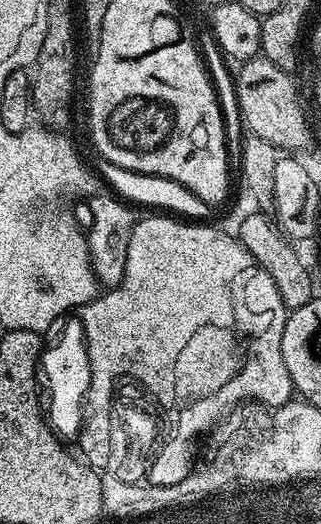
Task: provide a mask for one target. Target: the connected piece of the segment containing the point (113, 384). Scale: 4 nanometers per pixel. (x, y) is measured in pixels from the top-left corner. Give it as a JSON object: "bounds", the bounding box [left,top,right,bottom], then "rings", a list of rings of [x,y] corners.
{"bounds":[78,216,295,486],"rings":[[[154,216],[158,218],[146,218],[135,221],[134,231],[132,232],[132,240],[128,244],[128,256],[126,257],[126,269],[121,275],[119,284],[115,290],[99,293],[97,298],[92,299],[87,306],[81,307],[80,319],[83,324],[83,330],[86,333],[85,346],[87,355],[90,358],[90,384],[88,386],[86,399],[84,400],[84,415],[82,427],[78,433],[78,441],[80,440],[80,448],[84,452],[83,459],[95,470],[103,475],[114,477],[119,481],[125,483],[143,483],[147,480],[149,485],[153,486],[167,486],[180,482],[180,480],[189,477],[192,466],[190,463],[190,453],[192,450],[192,443],[198,438],[198,432],[207,427],[211,422],[218,422],[223,416],[227,415],[234,406],[241,406],[243,403],[263,401],[264,404],[269,402],[277,403],[288,400],[295,393],[292,380],[288,376],[288,368],[284,364],[284,352],[282,351],[282,341],[284,340],[284,328],[286,327],[286,320],[288,317],[288,307],[284,304],[284,300],[280,296],[280,292],[276,288],[276,284],[272,280],[272,276],[268,276],[268,272],[264,272],[261,264],[252,256],[252,252],[248,252],[248,248],[242,242],[239,242],[233,233],[225,234],[222,230],[217,230],[214,226],[206,226],[210,224],[191,224],[186,220],[179,220],[174,216]]]}

